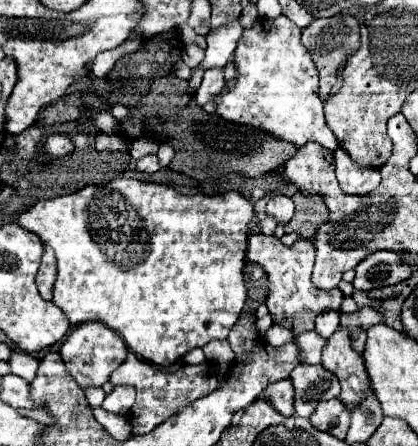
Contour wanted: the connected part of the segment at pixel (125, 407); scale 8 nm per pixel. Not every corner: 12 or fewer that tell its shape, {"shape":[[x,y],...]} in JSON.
{"shape":[[118,386],[102,408],[126,414],[134,404],[134,388]]}

